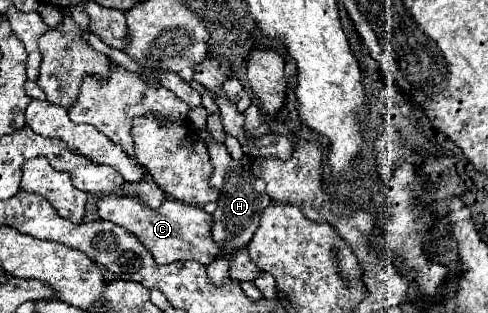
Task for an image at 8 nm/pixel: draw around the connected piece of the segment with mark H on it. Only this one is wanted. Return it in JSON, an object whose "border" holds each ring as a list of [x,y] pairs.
{"border":[[[207,127],[199,129],[199,135],[203,137],[203,141],[207,143],[207,151],[211,157],[211,165],[213,165],[213,175],[211,175],[211,185],[219,189],[219,207],[213,213],[213,227],[211,227],[211,237],[215,243],[221,243],[221,251],[219,255],[213,259],[211,265],[207,265],[207,277],[213,285],[223,285],[227,283],[229,277],[229,263],[233,259],[233,253],[237,253],[239,249],[247,247],[249,241],[253,239],[257,227],[259,227],[259,219],[261,213],[265,211],[265,207],[271,205],[269,195],[265,193],[265,183],[263,179],[257,179],[247,165],[241,165],[239,161],[231,159],[225,145],[217,143],[217,139],[213,139],[213,135],[209,133]]]}

